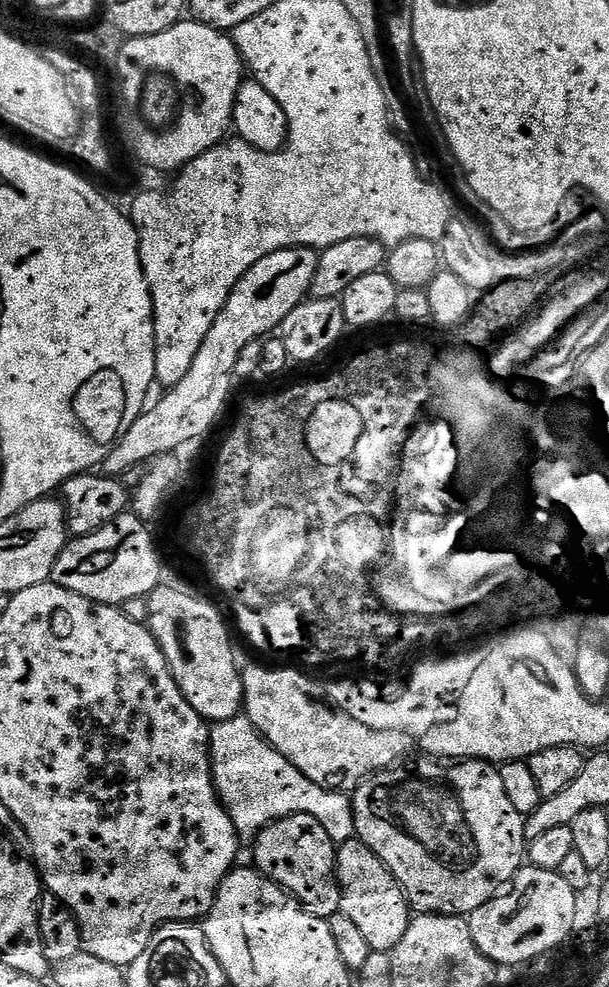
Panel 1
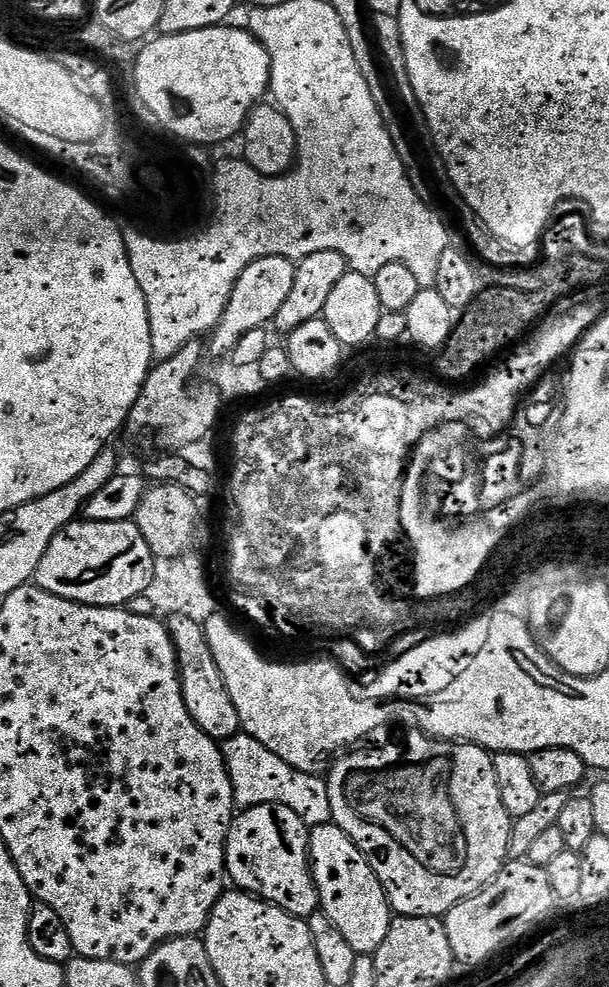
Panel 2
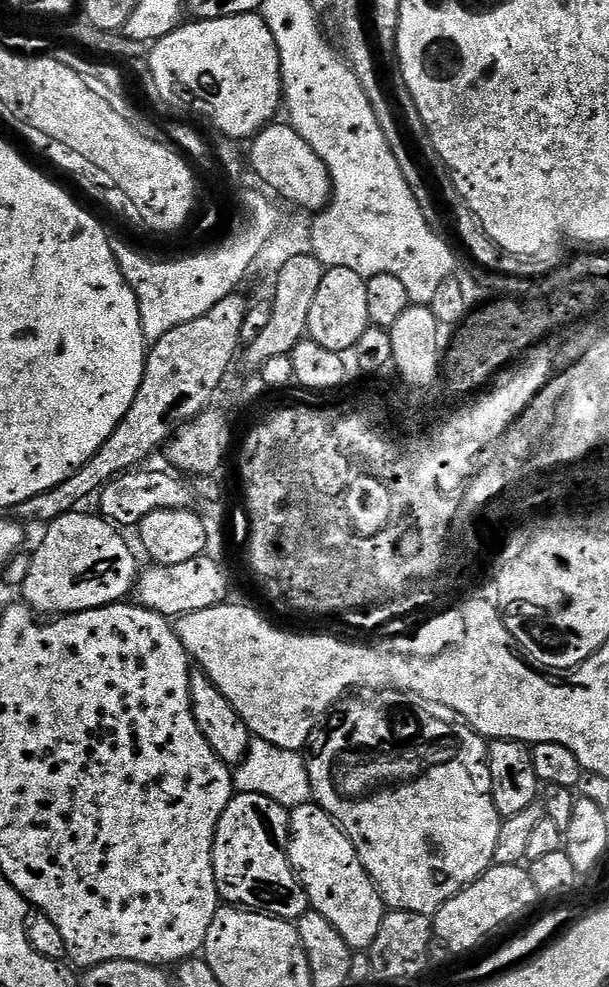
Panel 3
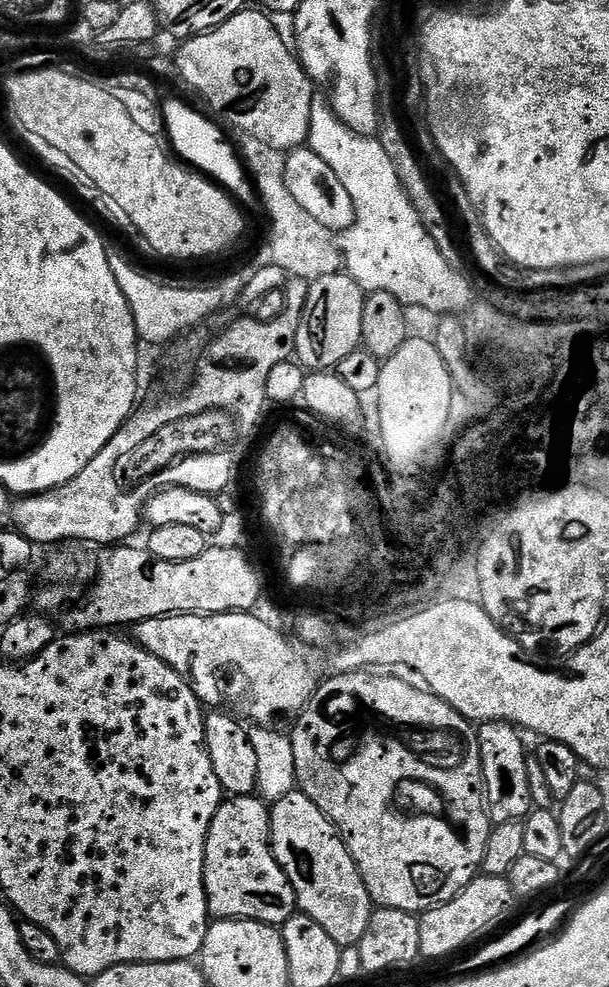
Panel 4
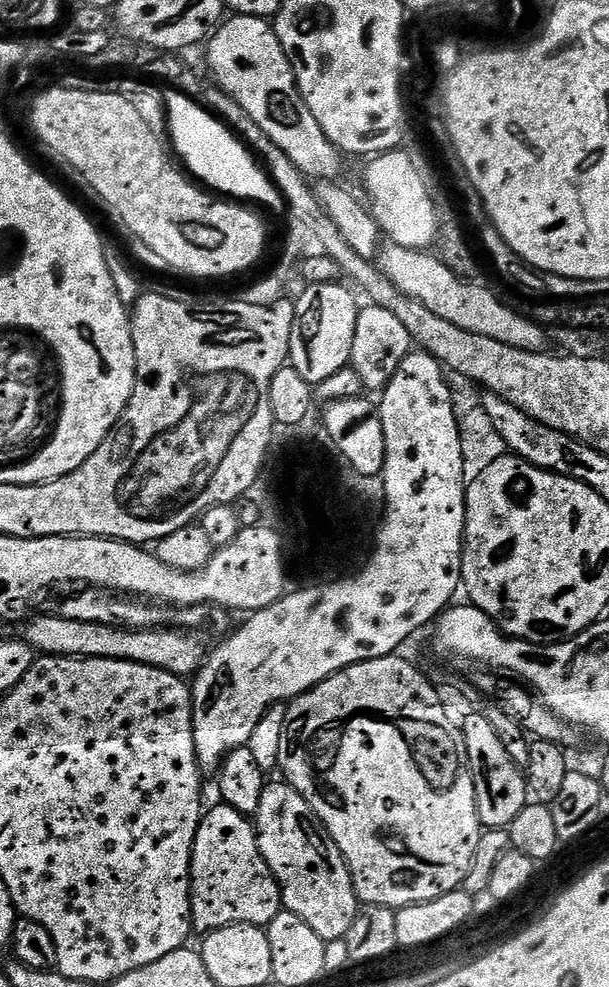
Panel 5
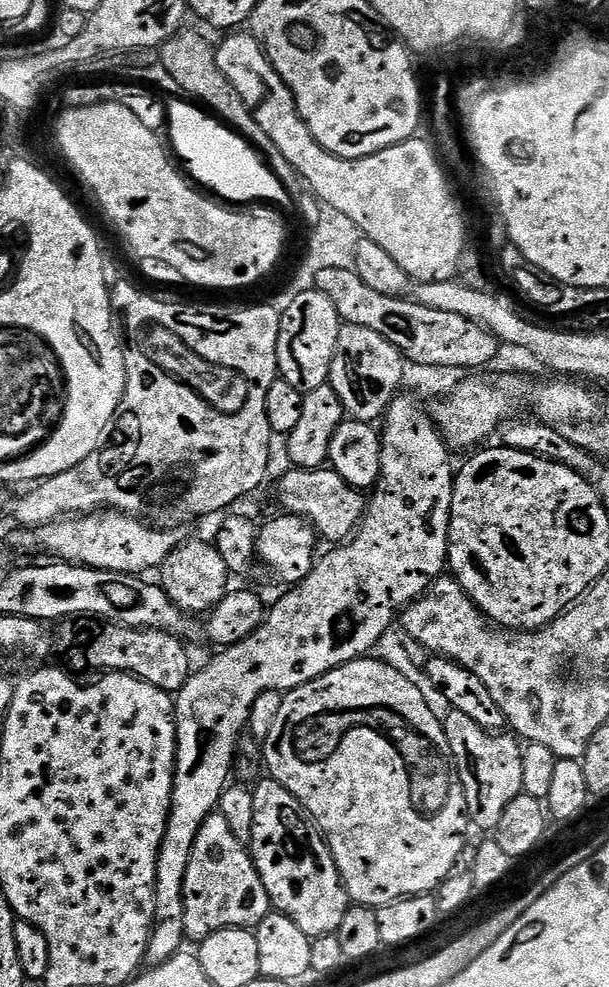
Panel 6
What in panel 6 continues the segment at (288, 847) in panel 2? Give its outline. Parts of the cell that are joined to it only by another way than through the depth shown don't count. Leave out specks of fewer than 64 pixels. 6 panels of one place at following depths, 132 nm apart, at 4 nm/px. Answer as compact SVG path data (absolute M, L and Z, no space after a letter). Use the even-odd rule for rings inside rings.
M219 814L206 818L194 842L188 873L184 879L184 931L197 941L227 928L251 929L273 911L268 893L251 851L230 830L230 822Z

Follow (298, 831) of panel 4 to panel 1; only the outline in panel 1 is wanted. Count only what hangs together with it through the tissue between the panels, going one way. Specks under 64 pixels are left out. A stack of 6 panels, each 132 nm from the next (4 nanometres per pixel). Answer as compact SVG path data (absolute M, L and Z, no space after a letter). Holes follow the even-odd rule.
M358 838L346 841L336 850L336 883L340 885L342 902L340 911L358 925L358 930L366 937L366 942L374 952L391 954L394 946L402 942L410 919L410 905L402 886L390 874L388 867Z

